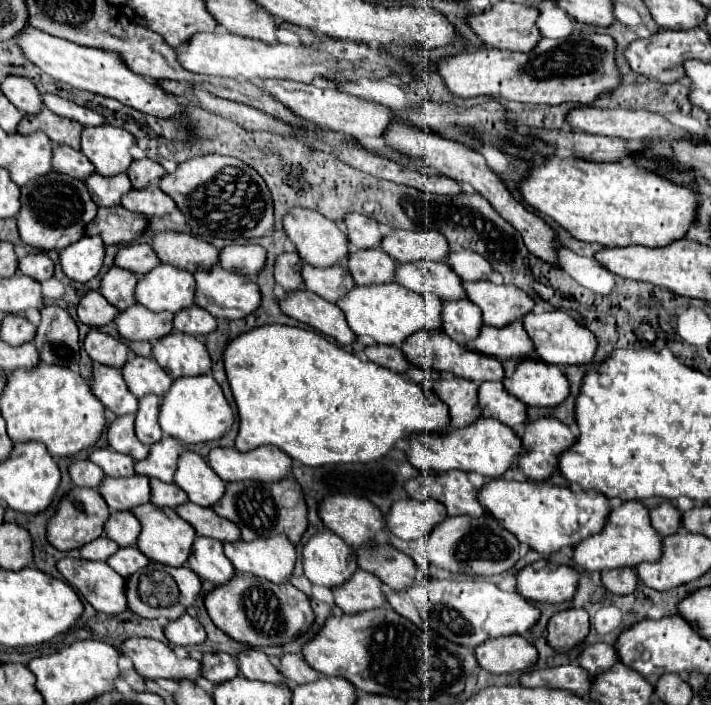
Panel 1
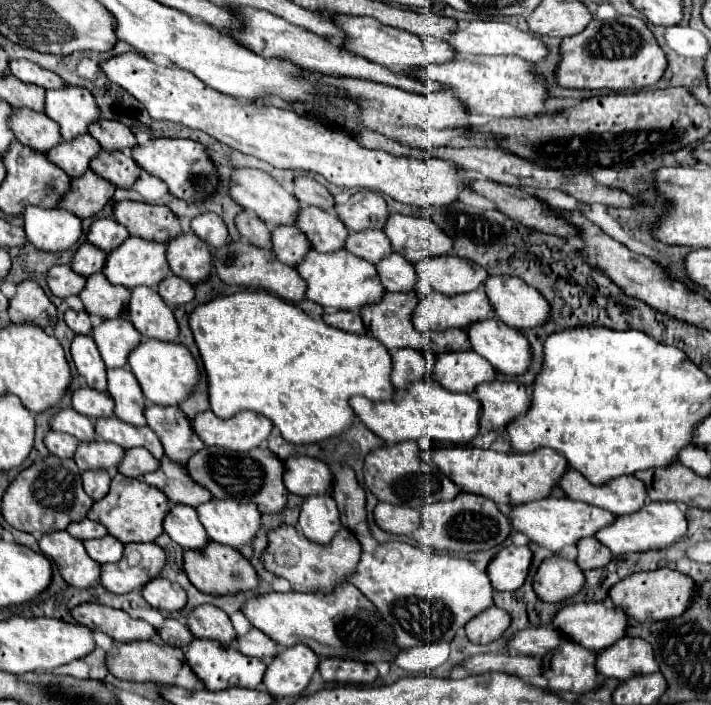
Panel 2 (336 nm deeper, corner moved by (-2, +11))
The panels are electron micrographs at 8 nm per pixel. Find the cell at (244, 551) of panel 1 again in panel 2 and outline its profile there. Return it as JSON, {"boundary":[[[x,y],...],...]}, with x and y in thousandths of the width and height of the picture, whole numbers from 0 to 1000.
{"boundary":[[[295,709],[276,721],[284,746],[298,769],[338,780],[368,752],[368,726],[360,715],[338,715],[326,709]]]}

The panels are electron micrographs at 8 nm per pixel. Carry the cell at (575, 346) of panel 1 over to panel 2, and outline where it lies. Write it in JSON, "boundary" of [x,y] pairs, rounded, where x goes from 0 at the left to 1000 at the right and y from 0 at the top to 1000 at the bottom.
{"boundary":[[[689,391],[681,411],[695,445],[726,468],[743,468],[774,457],[774,431],[765,420],[723,391]]]}

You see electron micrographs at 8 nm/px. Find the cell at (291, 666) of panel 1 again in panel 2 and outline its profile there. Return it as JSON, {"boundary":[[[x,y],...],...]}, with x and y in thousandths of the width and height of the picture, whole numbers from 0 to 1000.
{"boundary":[[[352,894],[346,902],[335,902],[335,911],[332,911],[332,919],[340,925],[340,928],[349,928],[349,930],[357,930],[368,939],[380,939],[385,936],[385,930],[394,925],[394,916],[377,905],[371,896],[366,894]]]}

